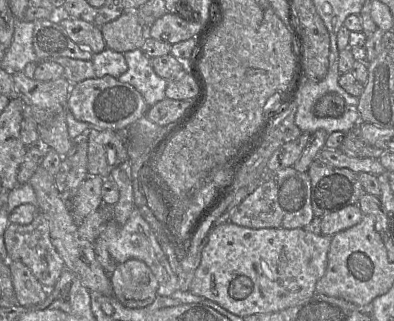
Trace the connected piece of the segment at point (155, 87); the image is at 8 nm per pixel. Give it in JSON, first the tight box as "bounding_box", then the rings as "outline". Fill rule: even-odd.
{"bounding_box":[118,49,168,107],"outline":[[[141,49],[123,53],[127,70],[118,80],[132,85],[143,96],[148,107],[166,98],[165,90],[168,80],[154,71],[151,59]]]}

